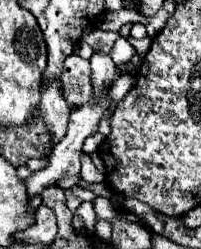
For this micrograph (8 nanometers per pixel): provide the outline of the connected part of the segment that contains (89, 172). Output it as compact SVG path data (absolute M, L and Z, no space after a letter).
M81 153L81 172L82 178L90 183L102 183L105 181L105 174L99 171L91 161L89 155Z

